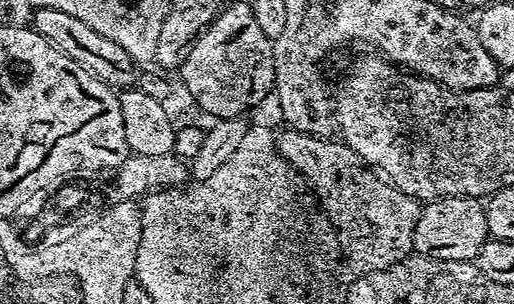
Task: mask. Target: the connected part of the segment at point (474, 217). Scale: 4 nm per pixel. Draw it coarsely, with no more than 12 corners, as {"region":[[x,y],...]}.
{"region":[[478,196],[422,205],[414,251],[471,260],[489,239]]}

